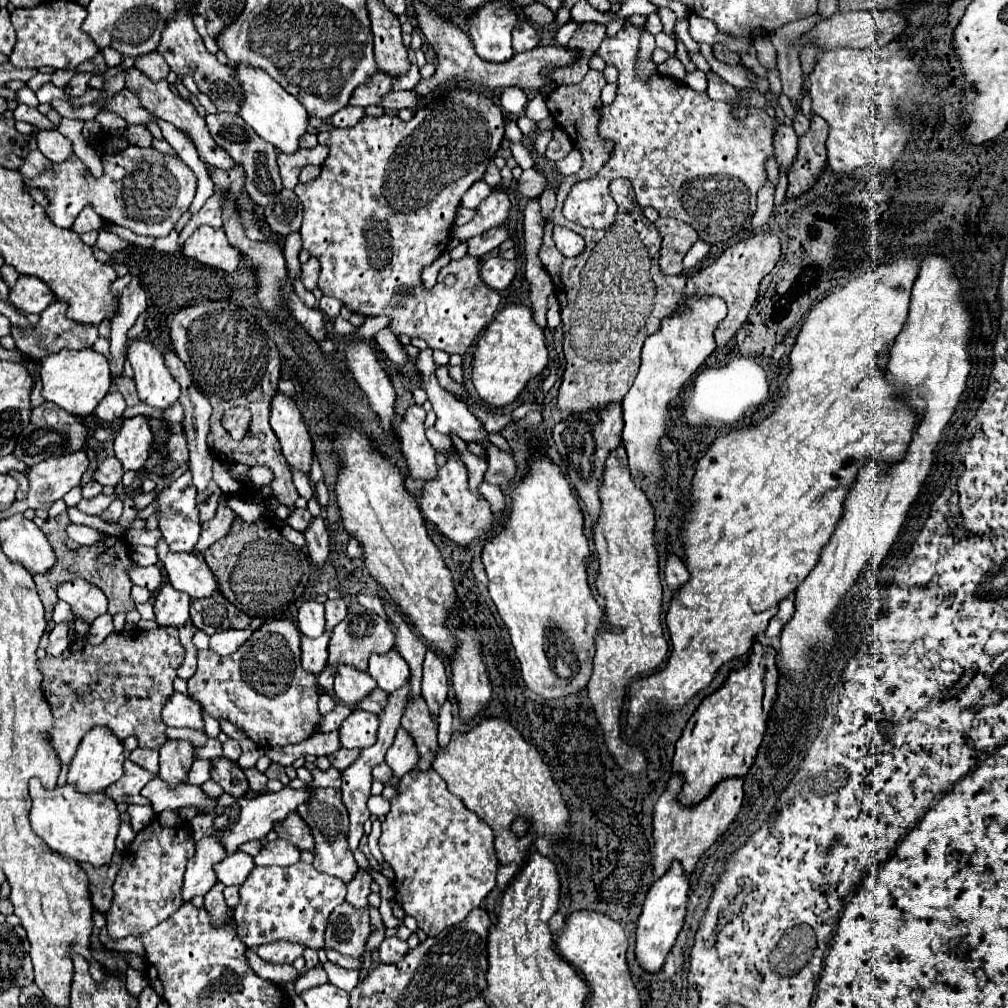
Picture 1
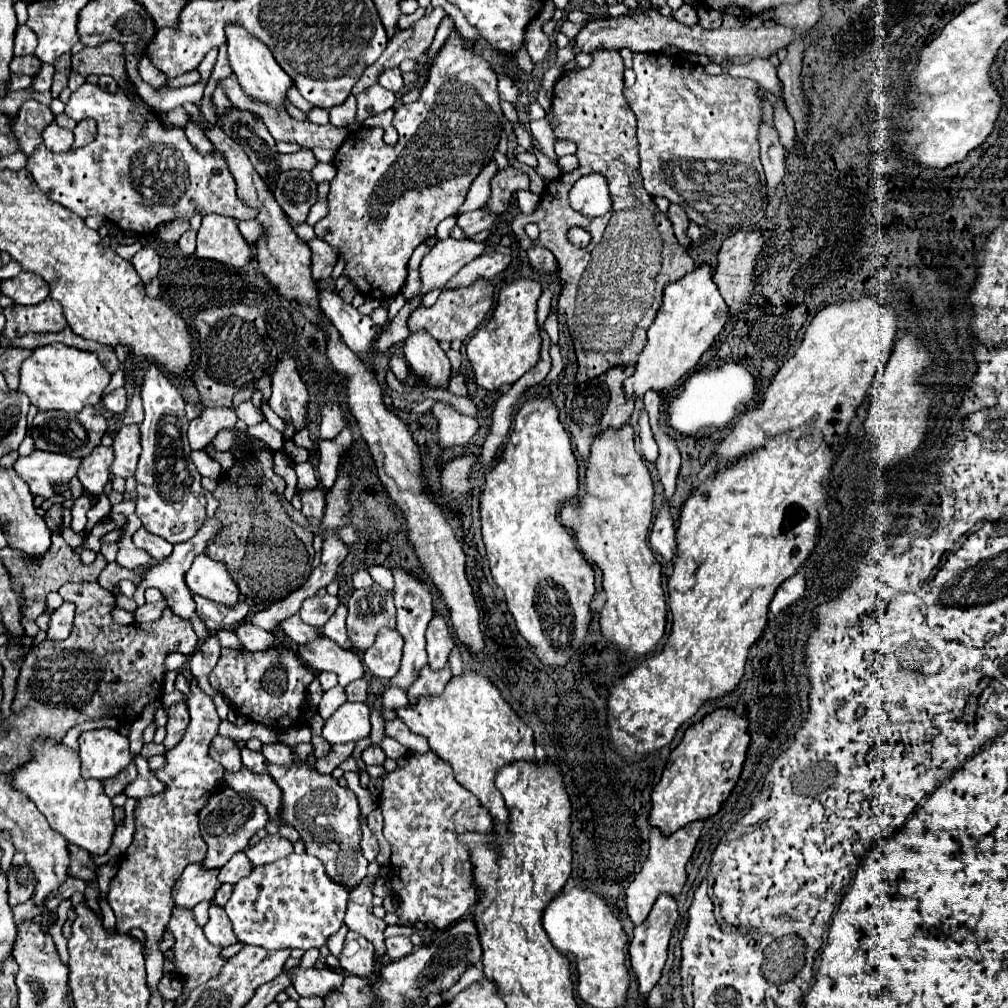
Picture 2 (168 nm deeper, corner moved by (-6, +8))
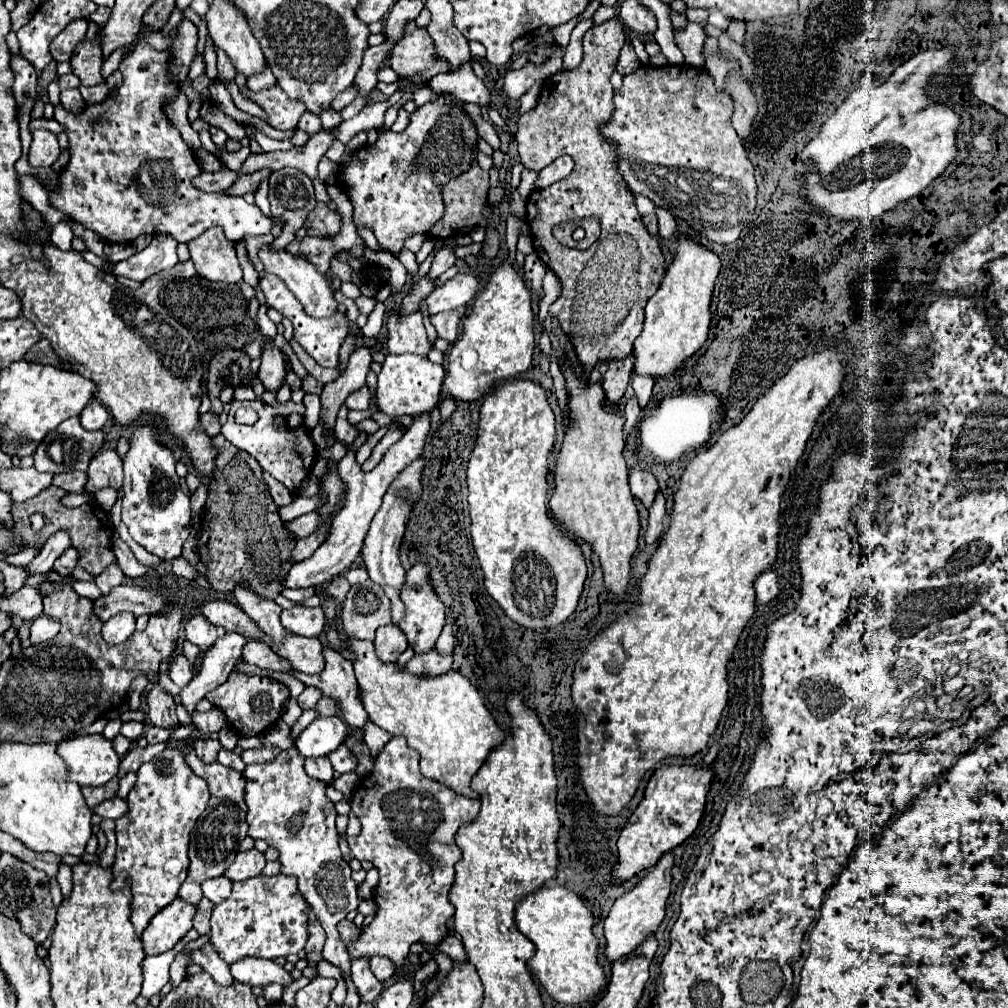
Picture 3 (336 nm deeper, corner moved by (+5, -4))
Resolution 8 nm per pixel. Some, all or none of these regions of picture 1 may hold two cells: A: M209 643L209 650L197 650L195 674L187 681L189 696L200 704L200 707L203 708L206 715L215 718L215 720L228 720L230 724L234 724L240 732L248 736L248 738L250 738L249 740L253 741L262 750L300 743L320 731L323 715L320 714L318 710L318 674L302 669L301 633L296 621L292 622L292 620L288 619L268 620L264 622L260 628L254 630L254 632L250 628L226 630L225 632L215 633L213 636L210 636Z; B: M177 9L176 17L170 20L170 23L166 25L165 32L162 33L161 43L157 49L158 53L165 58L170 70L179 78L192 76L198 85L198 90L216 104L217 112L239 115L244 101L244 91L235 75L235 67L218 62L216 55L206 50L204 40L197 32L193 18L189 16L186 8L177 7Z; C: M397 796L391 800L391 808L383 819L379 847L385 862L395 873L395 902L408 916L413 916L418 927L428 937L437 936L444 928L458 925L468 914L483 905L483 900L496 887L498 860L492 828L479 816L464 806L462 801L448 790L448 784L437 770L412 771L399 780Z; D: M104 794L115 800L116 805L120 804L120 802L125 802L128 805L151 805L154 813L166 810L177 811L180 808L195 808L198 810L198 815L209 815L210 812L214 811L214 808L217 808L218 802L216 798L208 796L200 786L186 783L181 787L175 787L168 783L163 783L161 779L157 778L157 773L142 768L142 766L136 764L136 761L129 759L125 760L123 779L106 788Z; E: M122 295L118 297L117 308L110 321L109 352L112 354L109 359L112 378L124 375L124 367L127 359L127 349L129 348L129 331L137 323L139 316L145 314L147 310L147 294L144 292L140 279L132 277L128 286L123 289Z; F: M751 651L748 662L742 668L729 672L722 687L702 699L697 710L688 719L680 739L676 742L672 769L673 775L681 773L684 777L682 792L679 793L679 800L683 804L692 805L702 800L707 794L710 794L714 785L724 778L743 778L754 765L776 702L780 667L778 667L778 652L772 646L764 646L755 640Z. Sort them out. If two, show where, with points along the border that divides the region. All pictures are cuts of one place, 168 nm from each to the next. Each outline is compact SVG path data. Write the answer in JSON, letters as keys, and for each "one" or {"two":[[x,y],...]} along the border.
{"A":{"two":[[252,630],[250,635],[228,655],[221,655],[209,650]]},"B":"one","C":"one","D":{"two":[[156,777],[141,790],[141,793],[151,804]]},"E":"one","F":"one"}

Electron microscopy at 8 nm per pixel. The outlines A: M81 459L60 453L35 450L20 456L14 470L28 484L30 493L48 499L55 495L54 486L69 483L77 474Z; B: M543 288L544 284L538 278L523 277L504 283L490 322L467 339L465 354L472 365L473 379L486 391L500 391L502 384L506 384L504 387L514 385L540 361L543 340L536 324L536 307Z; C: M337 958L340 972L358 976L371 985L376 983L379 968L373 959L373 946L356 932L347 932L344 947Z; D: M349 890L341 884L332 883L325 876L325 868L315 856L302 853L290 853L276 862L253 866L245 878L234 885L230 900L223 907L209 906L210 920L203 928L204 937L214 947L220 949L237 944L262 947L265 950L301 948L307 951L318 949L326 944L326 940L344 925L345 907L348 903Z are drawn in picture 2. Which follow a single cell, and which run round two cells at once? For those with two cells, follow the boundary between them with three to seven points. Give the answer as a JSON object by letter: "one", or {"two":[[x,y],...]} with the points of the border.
{"A":"one","B":"one","C":"one","D":{"two":[[223,906],[223,911],[230,920],[233,933],[239,940]]}}

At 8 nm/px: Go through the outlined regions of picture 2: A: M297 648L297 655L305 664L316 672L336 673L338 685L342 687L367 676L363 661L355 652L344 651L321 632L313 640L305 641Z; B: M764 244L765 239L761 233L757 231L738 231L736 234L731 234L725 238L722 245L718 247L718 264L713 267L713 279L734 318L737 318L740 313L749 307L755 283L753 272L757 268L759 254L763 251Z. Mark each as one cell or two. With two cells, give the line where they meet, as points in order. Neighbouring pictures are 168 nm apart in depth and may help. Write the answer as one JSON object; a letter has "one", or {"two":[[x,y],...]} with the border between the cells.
{"A":"one","B":"one"}

